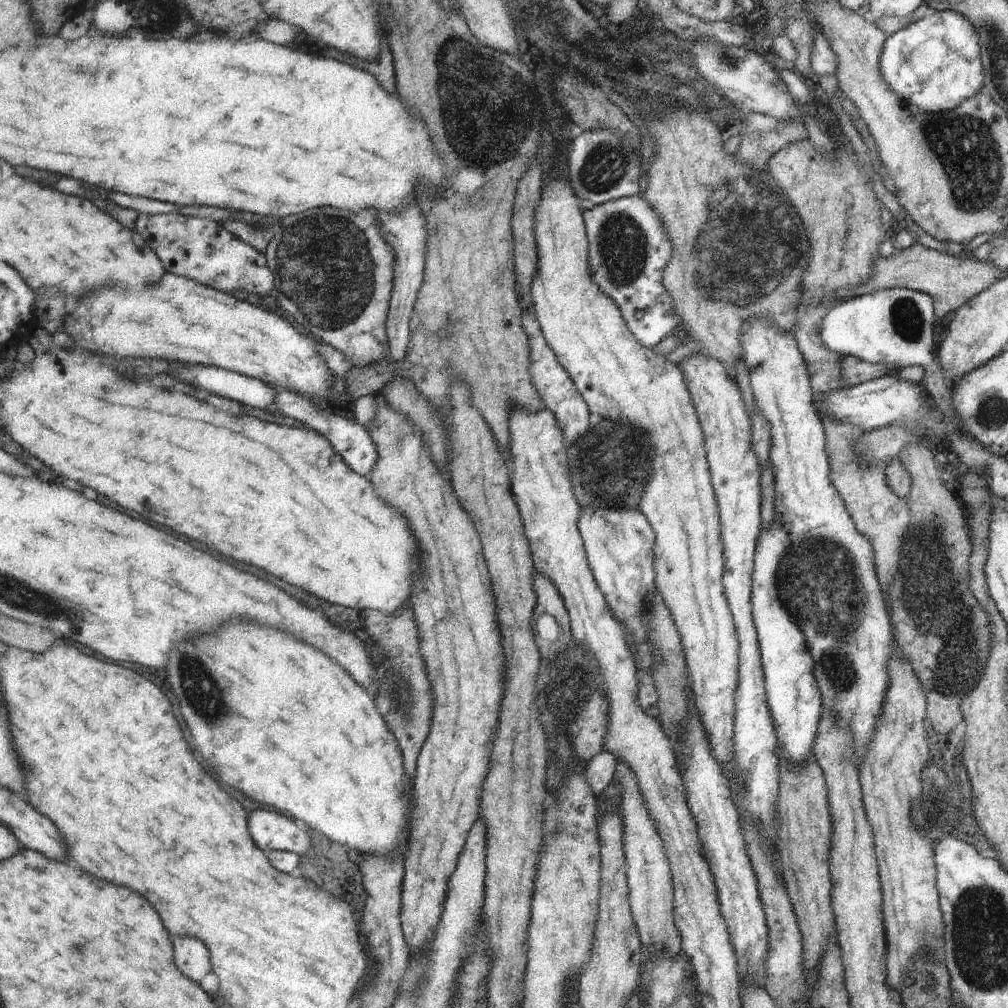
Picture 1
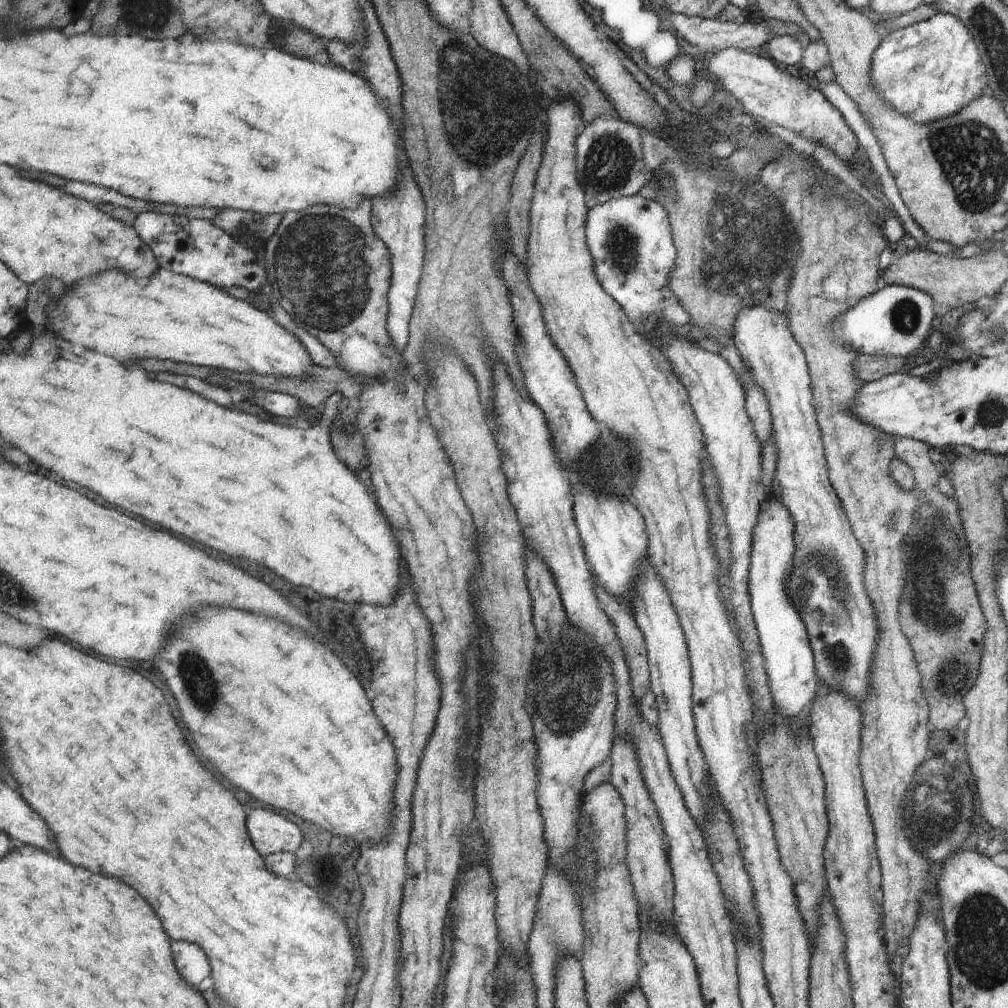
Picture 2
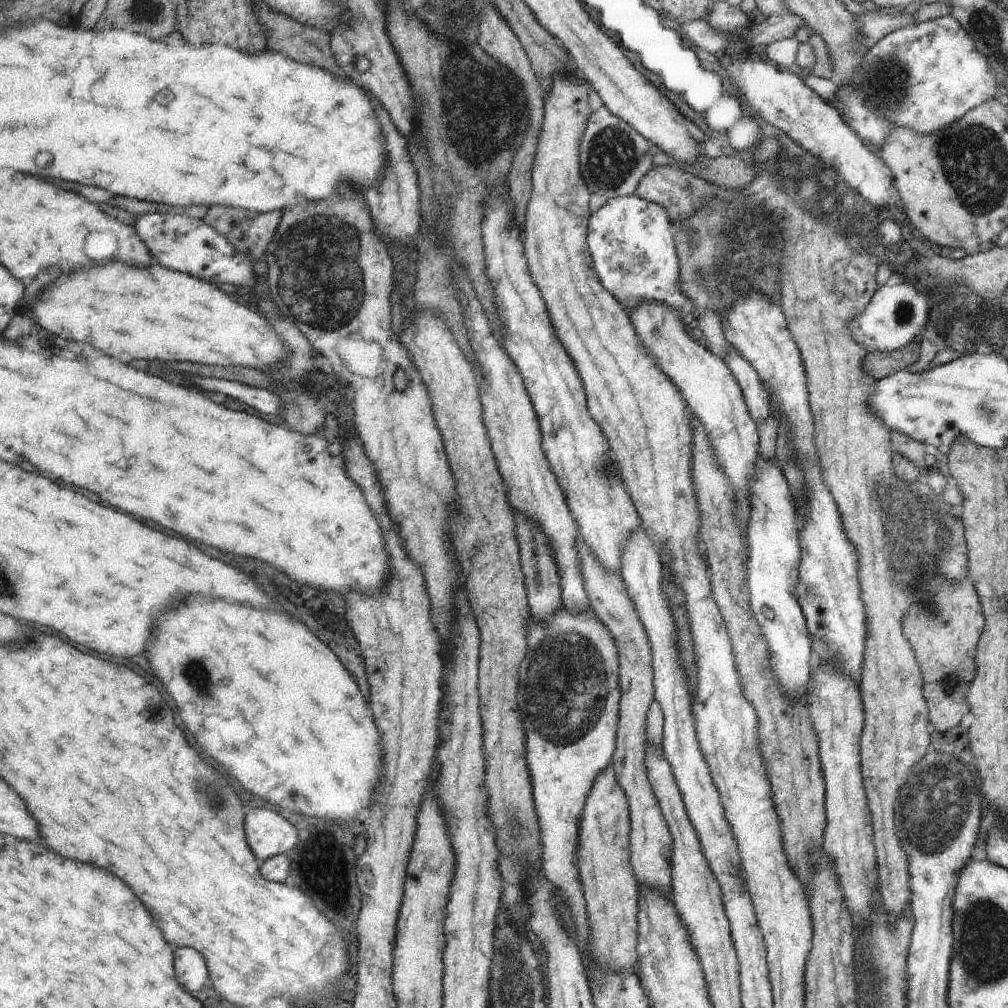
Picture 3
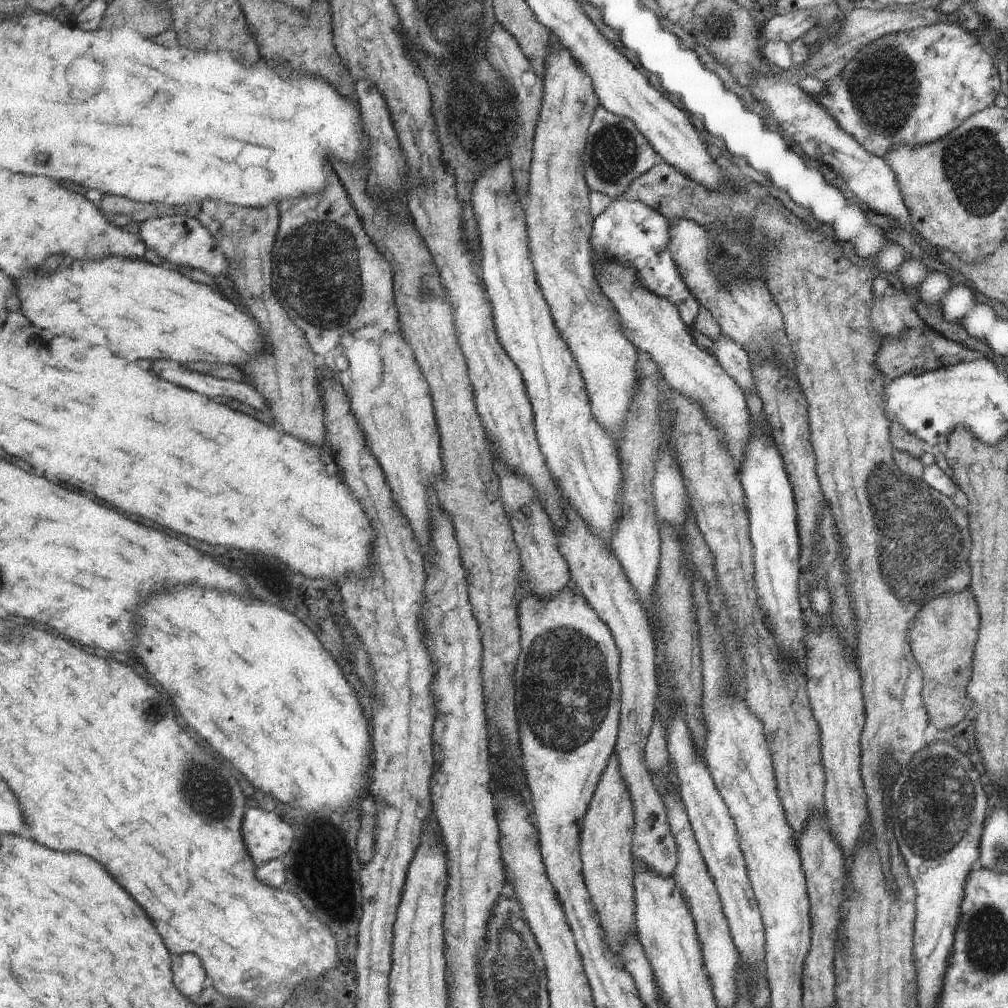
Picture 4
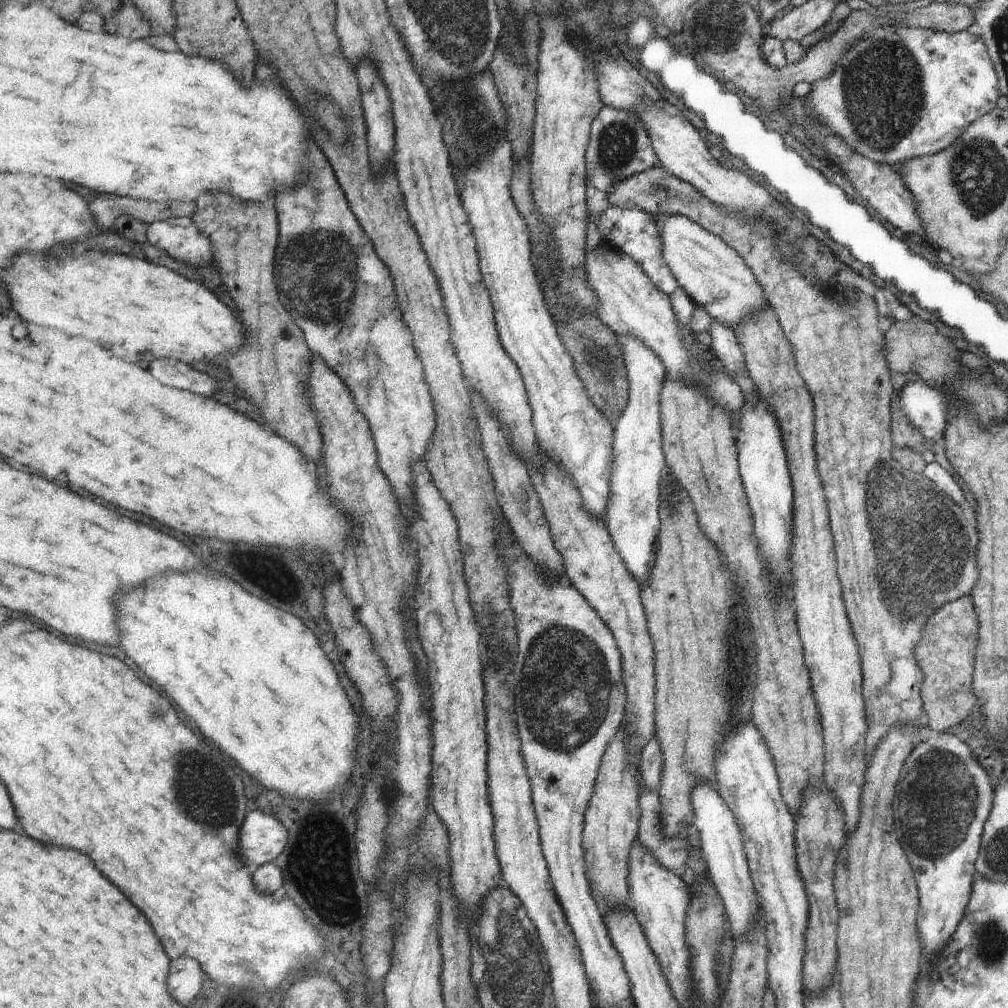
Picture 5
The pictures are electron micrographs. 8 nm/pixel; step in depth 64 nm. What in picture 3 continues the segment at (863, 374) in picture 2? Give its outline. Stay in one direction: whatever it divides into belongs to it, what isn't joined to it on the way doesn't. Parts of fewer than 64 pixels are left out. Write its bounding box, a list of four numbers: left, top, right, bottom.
[863,338,921,380]

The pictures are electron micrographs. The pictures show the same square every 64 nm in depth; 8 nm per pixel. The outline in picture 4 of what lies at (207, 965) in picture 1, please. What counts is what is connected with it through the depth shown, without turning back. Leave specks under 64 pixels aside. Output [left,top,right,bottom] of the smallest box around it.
[173,954,207,996]

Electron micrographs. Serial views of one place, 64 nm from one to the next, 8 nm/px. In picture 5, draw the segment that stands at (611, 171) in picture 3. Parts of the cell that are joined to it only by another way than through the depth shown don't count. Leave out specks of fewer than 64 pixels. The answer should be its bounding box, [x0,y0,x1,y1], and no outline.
[587,108,661,192]

